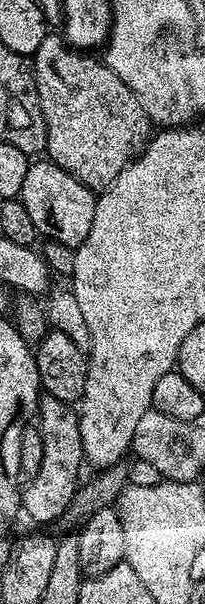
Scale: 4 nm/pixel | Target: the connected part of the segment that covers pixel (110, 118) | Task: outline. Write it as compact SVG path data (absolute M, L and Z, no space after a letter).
M47 33L44 44L40 44L40 48L32 56L40 108L44 112L48 132L45 153L49 161L64 168L64 172L76 176L76 180L83 182L90 190L101 192L110 187L112 180L116 180L116 176L124 172L127 164L145 150L152 137L152 123L132 88L128 88L128 84L124 84L124 80L120 80L116 72L109 70L105 61L98 59L97 62L89 53L71 48L55 34Z

